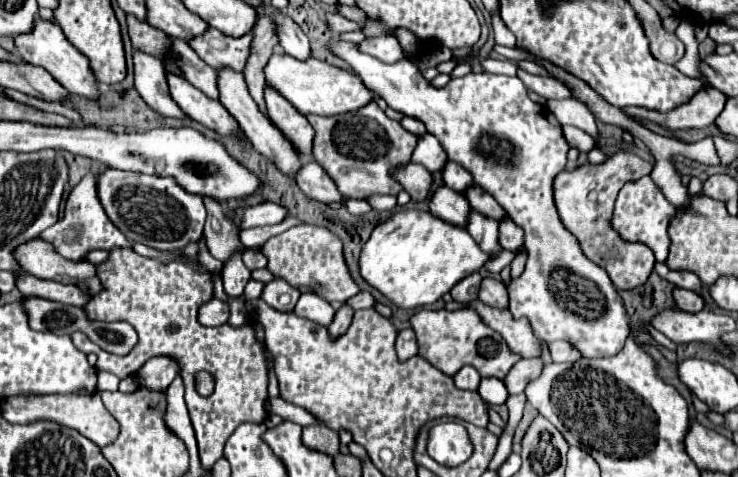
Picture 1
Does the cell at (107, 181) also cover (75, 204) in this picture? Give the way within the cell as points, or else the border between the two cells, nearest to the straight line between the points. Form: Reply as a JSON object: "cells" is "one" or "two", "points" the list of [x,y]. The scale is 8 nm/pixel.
{"cells":"two","points":[[107,168],[107,170],[98,173],[95,184],[99,202],[102,204],[110,221],[133,244]]}

